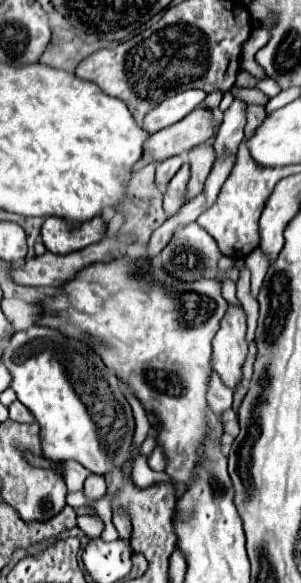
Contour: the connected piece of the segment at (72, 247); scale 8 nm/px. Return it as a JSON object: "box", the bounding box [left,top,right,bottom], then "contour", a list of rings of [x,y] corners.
{"box":[41,217,105,255],"contour":[[[59,217],[45,219],[41,227],[41,239],[47,251],[65,255],[73,253],[77,249],[83,249],[87,245],[93,245],[105,237],[105,221],[101,217],[95,217],[91,221],[85,221],[81,227],[73,229]]]}

